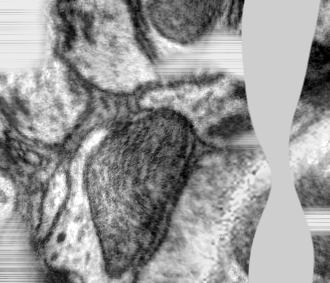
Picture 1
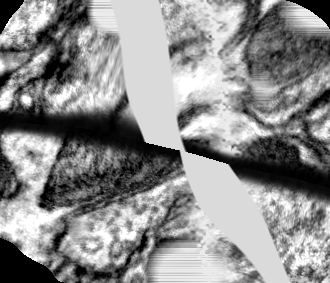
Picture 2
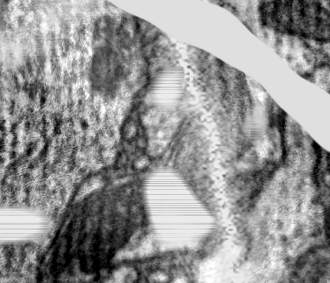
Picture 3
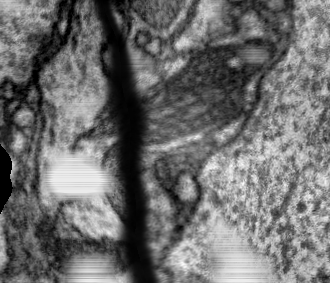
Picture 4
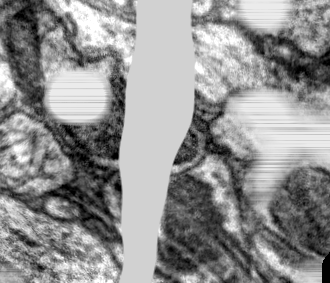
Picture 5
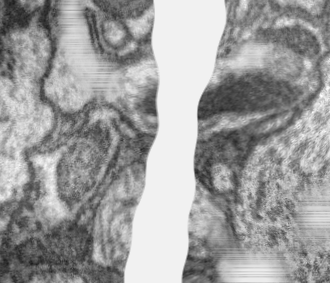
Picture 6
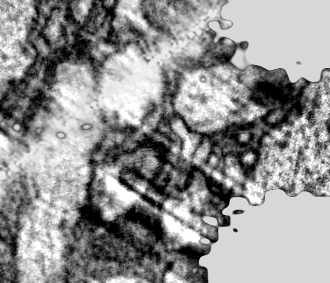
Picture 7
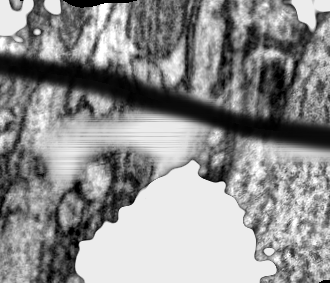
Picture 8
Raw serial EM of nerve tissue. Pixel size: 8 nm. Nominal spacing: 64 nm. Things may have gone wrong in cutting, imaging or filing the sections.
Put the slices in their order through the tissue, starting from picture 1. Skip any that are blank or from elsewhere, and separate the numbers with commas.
1, 2, 3, 4, 5, 6, 7, 8

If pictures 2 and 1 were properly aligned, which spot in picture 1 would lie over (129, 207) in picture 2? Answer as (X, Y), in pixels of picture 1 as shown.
(180, 231)

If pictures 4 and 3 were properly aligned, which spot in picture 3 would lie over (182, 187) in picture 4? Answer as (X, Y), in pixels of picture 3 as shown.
(133, 133)

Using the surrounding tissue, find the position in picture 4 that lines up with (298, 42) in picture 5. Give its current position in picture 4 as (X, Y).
(58, 13)

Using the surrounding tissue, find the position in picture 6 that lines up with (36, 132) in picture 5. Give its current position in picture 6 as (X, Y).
(102, 222)

